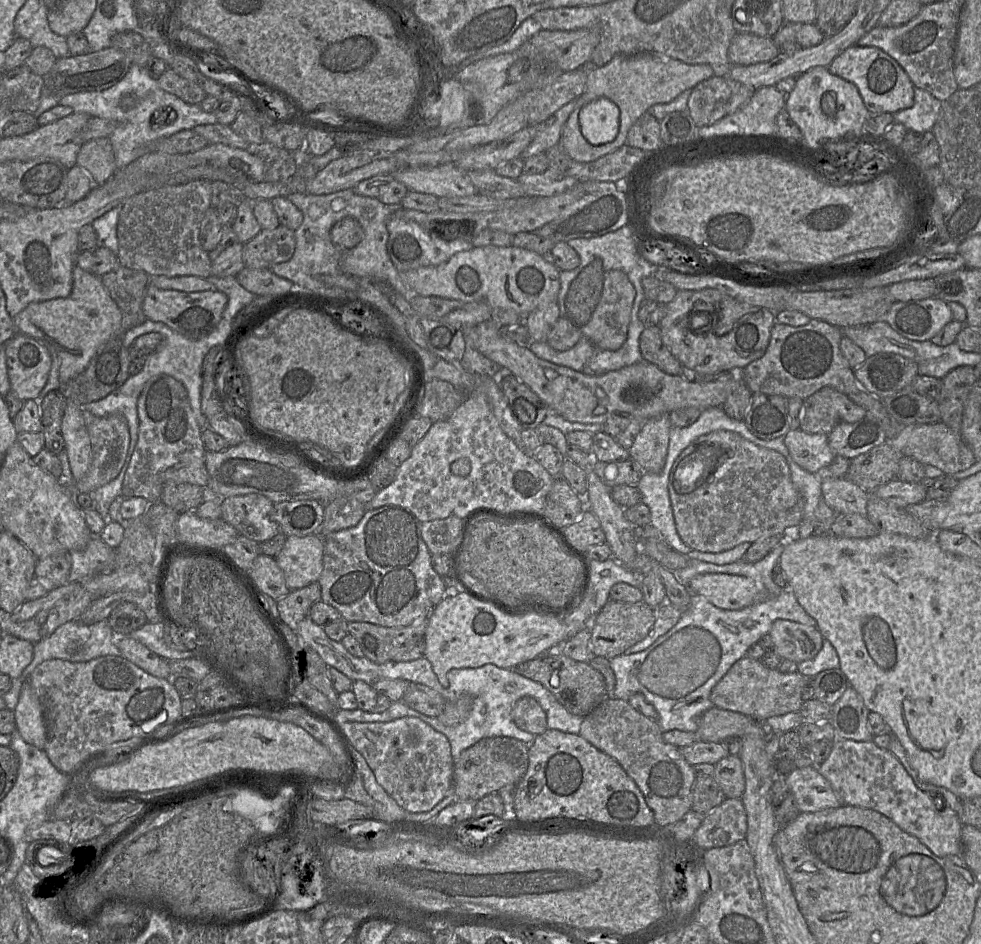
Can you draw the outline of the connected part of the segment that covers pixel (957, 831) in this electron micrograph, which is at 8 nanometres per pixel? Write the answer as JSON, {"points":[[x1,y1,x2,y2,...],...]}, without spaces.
{"points":[[836,739,828,758,820,765,814,766,817,766,819,773,829,781,842,805,869,808,880,812,902,830,916,836,938,857,961,855,963,824,956,812,951,808,938,809,932,797,917,787,902,763,890,750,878,747,872,740]]}

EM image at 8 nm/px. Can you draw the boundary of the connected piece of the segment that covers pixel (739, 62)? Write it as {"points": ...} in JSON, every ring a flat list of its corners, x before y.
{"points":[[736,33,728,48,728,59,732,66,747,66,767,62,781,52,771,37,760,37,751,33]]}

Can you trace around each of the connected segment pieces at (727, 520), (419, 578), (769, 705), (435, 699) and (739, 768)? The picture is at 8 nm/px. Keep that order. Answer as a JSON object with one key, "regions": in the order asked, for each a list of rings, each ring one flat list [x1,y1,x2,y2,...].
{"regions":[[[715,430,693,440,672,466,668,491,678,535,695,551,720,553,741,543,786,534,797,529,804,519,804,499,793,484,785,457,733,431]],[[386,505,377,509,366,510,360,522,353,527,325,535,323,537,323,571,318,580,321,586,322,601,335,607,341,613,343,620,348,622,366,622,384,627,405,627,411,625,415,620,425,620,447,595,447,587,443,581,443,577,432,567,432,554,422,538,421,525,422,522,420,522,408,509,395,505]],[[743,657,713,687,710,700,714,707,747,715,758,722,772,716,799,712,803,700,802,688,806,677,799,673,781,673,777,668,769,669,760,660]],[[411,682,402,700,408,707,426,716,437,718,446,705,446,700,430,687]],[[728,755,714,765,712,775,726,798,741,798,745,789,743,764,738,755]]]}

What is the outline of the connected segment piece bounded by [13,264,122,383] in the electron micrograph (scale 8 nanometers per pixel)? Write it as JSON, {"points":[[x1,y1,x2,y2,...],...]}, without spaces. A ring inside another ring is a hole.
{"points":[[77,264,73,269,73,286,71,294,68,297,30,303,13,317,14,326,19,333,34,339,44,339,54,346,60,364,60,383,66,383,83,372,98,349,118,333,121,322,122,313,116,302,105,289,101,277,83,270]]}

